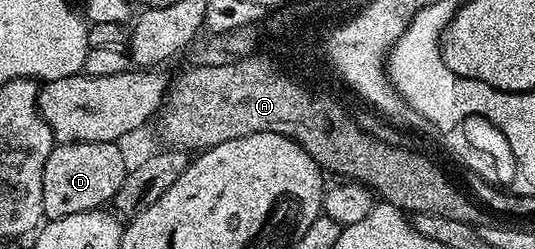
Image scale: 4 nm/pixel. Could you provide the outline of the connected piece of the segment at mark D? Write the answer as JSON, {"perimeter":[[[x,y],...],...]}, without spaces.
{"perimeter":[[[62,142],[53,146],[50,160],[46,160],[42,172],[45,219],[74,216],[78,212],[107,207],[118,188],[122,188],[126,173],[120,148],[114,142]]]}

